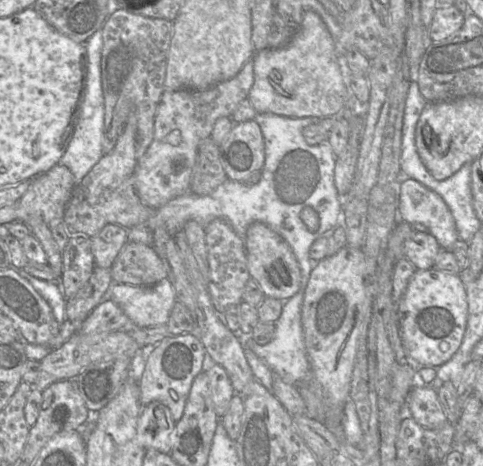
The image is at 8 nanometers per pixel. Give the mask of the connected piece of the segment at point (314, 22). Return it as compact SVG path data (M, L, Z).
M306 10L301 28L284 47L262 50L252 57L254 82L248 99L257 113L289 118L337 117L348 102L348 88L341 72L335 42L321 17Z

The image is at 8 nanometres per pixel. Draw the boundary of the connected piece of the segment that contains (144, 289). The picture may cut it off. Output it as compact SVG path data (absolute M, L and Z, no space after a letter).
M168 278L152 286L113 283L110 299L118 304L130 321L129 327L165 325L175 303L175 291Z

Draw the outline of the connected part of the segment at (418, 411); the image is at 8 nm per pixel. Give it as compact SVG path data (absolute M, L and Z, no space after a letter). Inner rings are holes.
M414 385L406 399L406 406L411 417L425 428L436 429L447 421L437 390L430 385Z

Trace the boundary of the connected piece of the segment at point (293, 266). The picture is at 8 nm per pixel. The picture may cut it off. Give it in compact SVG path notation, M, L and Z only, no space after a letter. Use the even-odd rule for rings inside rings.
M252 223L245 235L245 250L250 278L261 287L265 297L286 301L300 289L301 272L297 259L287 242L269 226Z

